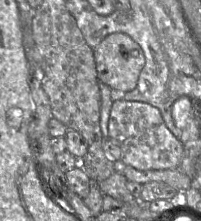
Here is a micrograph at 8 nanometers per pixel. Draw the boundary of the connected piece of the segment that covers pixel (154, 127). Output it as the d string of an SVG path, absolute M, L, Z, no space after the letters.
M116 100L111 107L108 128L109 138L121 148L121 166L148 171L175 169L181 163L184 145L167 128L159 109L155 106L140 101Z

